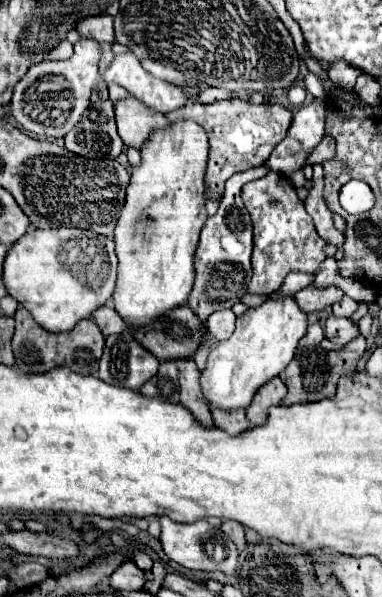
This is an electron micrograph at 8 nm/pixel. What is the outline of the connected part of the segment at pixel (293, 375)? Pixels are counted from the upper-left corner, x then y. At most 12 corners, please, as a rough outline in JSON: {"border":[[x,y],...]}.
{"border":[[362,334],[340,352],[298,350],[280,380],[282,406],[334,396],[366,350]]}

